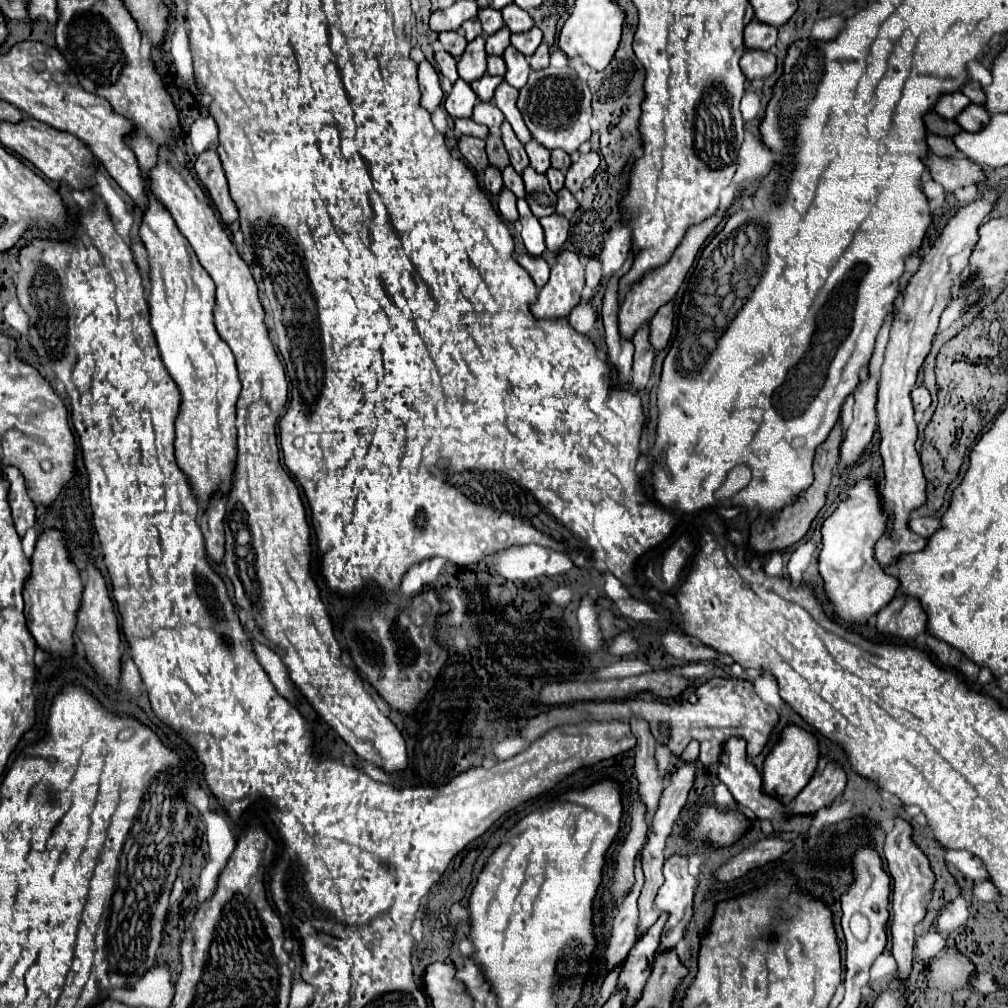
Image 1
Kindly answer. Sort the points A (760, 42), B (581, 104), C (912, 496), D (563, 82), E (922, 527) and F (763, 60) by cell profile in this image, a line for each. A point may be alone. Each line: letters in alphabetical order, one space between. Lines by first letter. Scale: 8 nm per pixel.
A
B D
C
E
F

